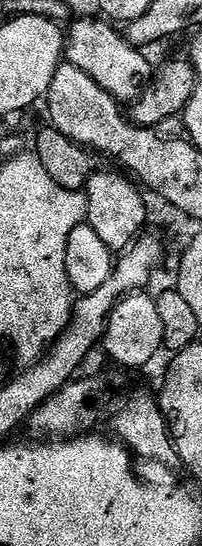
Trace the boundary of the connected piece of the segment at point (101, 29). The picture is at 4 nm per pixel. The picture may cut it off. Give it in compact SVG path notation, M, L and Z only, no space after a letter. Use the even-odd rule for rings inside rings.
M102 19L97 20L78 21L68 29L68 44L64 49L65 60L80 67L84 75L91 77L100 87L104 87L104 91L108 91L108 95L115 97L119 103L133 103L151 80L150 61L142 54L145 52L141 48L131 45L119 30L117 33L113 24Z

